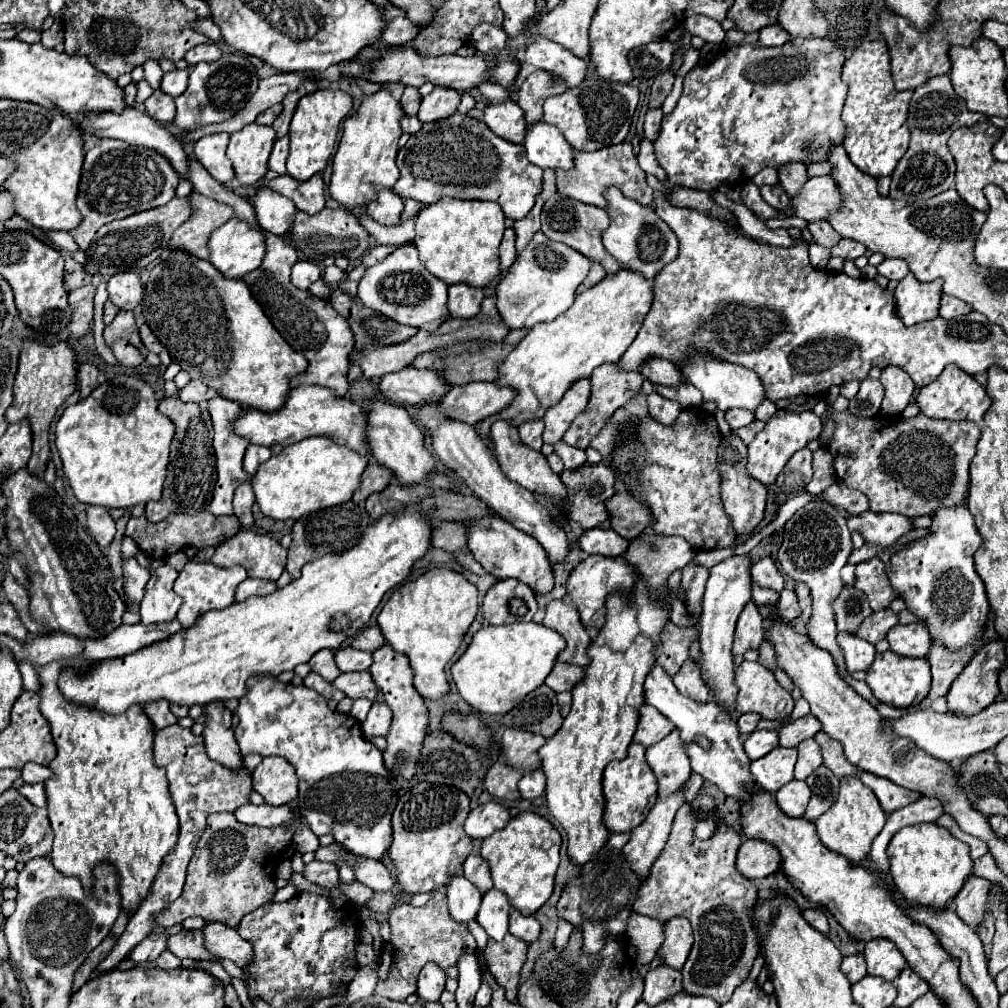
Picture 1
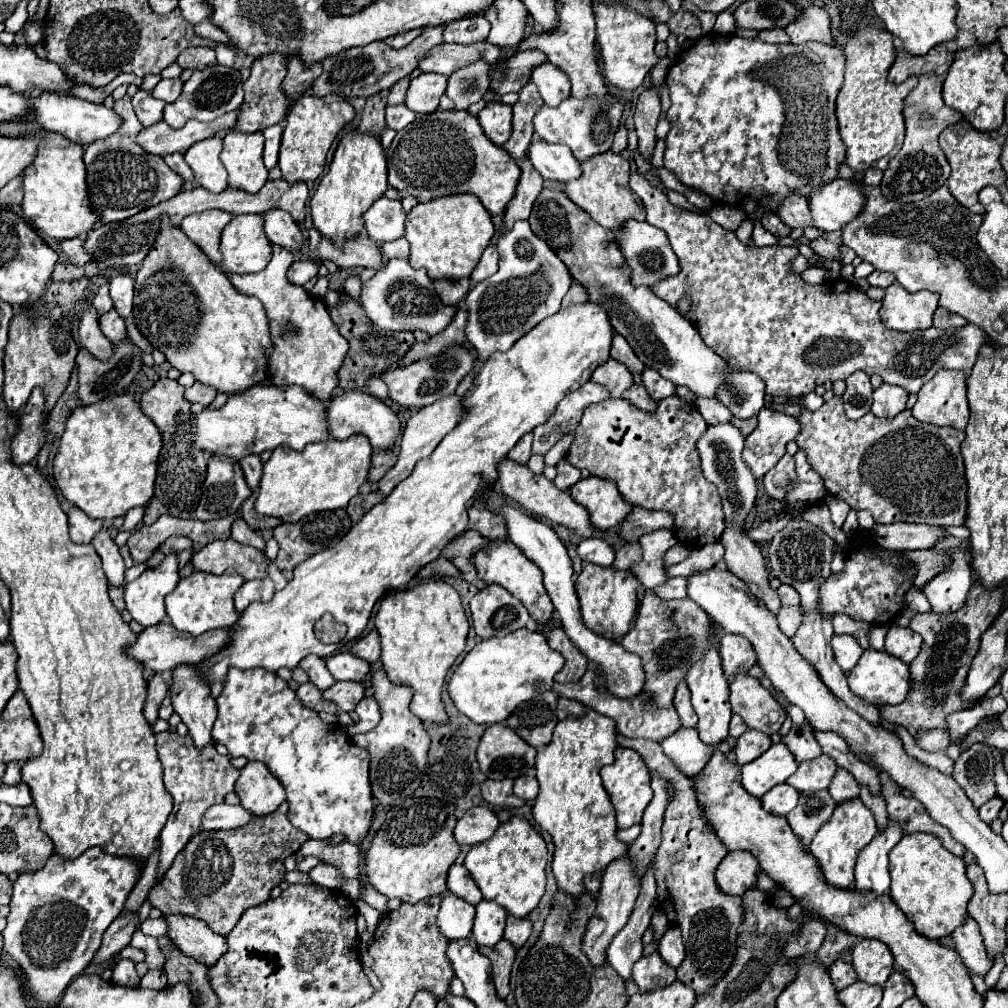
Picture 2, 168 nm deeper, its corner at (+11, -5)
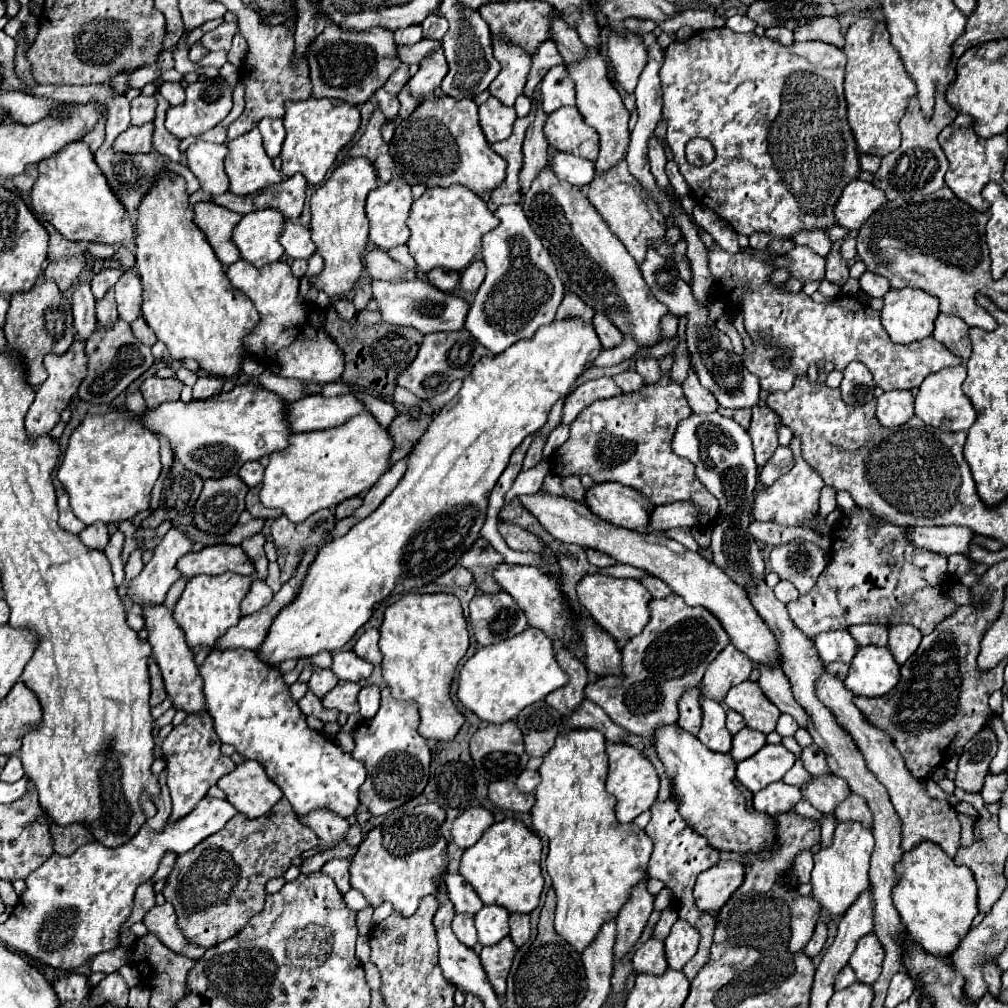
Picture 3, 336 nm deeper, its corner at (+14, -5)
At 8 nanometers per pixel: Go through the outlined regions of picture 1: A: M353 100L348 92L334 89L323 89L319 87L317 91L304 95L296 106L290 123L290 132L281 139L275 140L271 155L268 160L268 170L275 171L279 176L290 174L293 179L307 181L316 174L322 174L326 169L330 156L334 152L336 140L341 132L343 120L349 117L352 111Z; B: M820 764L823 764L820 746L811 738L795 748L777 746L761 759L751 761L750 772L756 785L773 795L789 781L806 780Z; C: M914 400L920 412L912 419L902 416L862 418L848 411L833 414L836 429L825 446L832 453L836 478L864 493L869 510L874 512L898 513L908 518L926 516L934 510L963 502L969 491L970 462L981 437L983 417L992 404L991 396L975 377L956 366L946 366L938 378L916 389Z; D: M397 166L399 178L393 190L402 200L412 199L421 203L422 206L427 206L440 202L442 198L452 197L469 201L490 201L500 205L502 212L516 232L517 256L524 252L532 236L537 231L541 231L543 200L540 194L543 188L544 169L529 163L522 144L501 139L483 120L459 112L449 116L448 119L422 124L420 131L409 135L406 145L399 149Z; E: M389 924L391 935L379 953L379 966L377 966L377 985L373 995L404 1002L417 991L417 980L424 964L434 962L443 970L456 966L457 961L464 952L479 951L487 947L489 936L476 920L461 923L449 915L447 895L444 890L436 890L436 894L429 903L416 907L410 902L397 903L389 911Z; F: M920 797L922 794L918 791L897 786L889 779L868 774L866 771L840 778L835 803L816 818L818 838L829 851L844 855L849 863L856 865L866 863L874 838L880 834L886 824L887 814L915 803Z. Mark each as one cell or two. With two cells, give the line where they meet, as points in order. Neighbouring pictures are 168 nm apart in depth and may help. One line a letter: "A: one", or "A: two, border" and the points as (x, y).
A: two, border (287, 134), (288, 153), (286, 169), (288, 173)
B: two, border (795, 748), (795, 763), (794, 778)
C: two, border (919, 413), (921, 412), (926, 416), (934, 418), (967, 419), (979, 425)
D: two, border (539, 195), (529, 211), (522, 218), (511, 223)
E: two, border (468, 924), (469, 932), (475, 940), (478, 950)
F: two, border (857, 774), (872, 791), (879, 806), (887, 813)

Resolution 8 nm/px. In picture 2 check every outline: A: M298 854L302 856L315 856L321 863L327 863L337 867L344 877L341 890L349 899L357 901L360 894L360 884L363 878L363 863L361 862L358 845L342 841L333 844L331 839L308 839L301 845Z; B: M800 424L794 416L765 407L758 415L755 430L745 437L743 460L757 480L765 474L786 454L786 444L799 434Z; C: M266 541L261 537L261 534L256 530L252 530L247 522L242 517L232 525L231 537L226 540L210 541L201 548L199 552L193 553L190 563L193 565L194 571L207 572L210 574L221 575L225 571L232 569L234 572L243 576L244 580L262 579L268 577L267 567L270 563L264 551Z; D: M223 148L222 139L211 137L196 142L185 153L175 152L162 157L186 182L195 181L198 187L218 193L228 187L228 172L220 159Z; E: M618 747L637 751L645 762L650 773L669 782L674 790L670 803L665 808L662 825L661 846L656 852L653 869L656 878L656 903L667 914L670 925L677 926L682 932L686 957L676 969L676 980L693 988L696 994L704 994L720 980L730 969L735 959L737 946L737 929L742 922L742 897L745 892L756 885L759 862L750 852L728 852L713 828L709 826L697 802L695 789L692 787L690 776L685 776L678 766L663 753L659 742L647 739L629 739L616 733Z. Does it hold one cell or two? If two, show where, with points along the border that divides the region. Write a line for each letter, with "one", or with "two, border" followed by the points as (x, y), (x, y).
A: one
B: one
C: two, border (230, 537), (240, 543), (252, 545), (263, 551)
D: two, border (184, 153), (184, 161), (193, 172), (194, 180)
E: two, border (728, 852), (714, 870), (714, 879), (716, 885), (725, 893), (741, 897)

